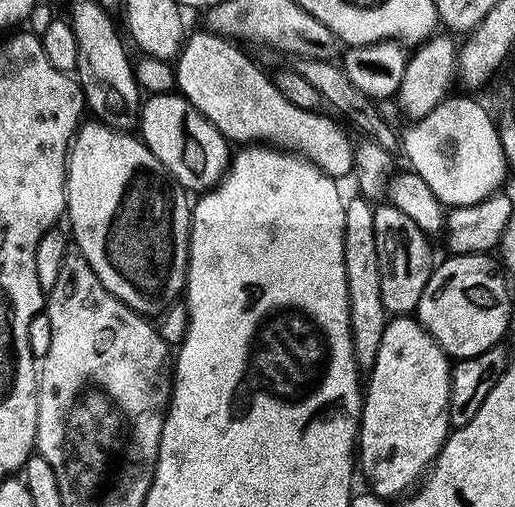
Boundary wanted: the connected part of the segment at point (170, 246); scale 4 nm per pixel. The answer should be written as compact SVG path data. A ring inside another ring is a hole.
M87 120L80 125L75 134L75 140L71 144L71 153L67 155L67 208L65 214L68 219L71 217L72 231L70 230L70 233L73 235L74 245L83 253L85 260L89 260L93 272L97 272L97 280L101 280L101 284L105 284L110 294L117 300L121 300L121 304L125 304L130 310L135 310L144 316L151 316L150 314L159 316L184 293L187 285L187 257L191 247L191 207L188 191L175 181L175 177L163 167L161 160L153 156L151 149L143 143L142 137L131 132L116 130L98 120Z

